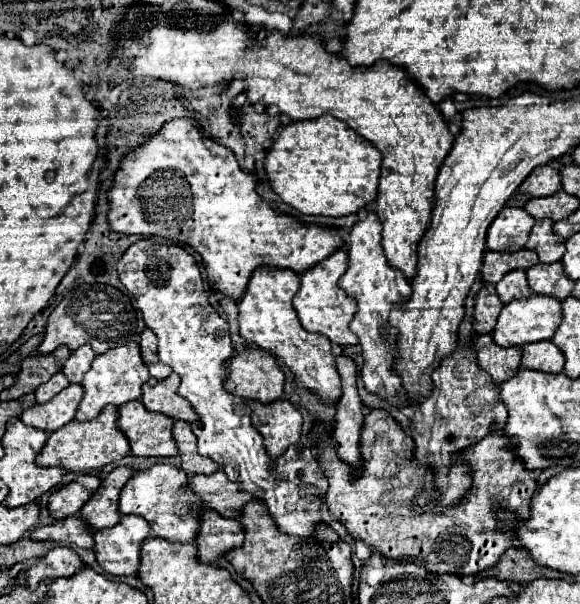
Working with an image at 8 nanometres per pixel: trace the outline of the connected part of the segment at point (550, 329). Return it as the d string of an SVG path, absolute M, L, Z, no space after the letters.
M534 294L528 300L514 300L512 304L506 304L502 308L500 320L492 332L492 338L498 346L524 346L530 342L540 342L540 340L550 340L556 332L556 328L562 322L562 304L560 300L552 296L542 296Z

